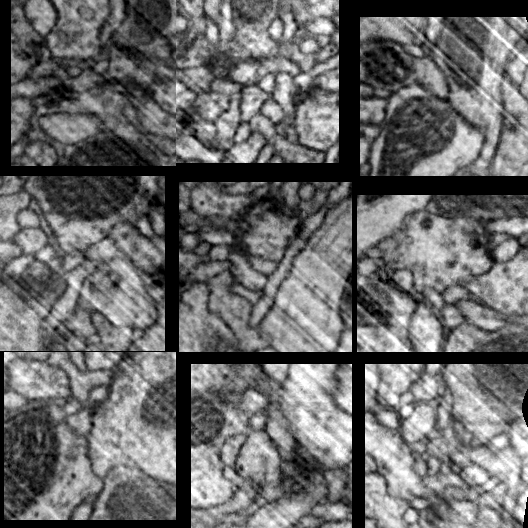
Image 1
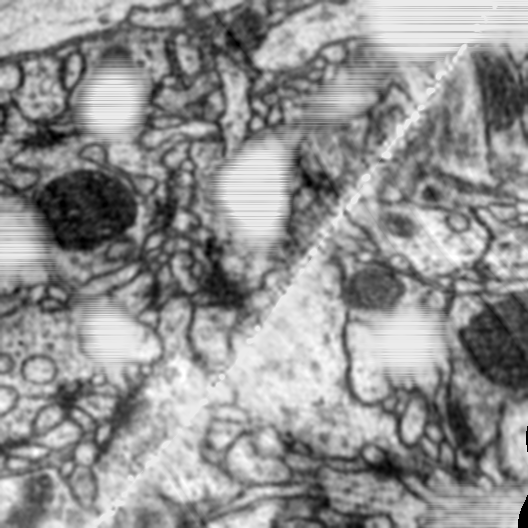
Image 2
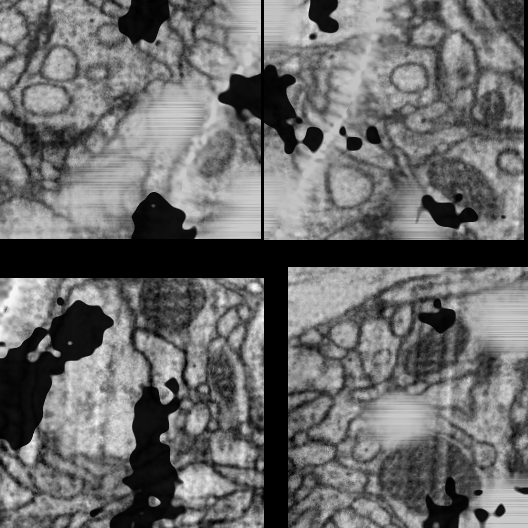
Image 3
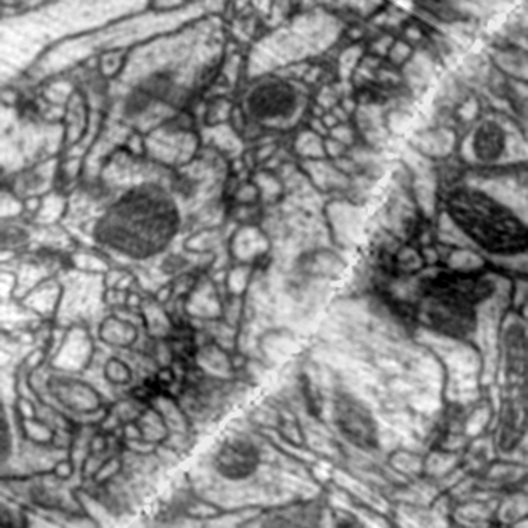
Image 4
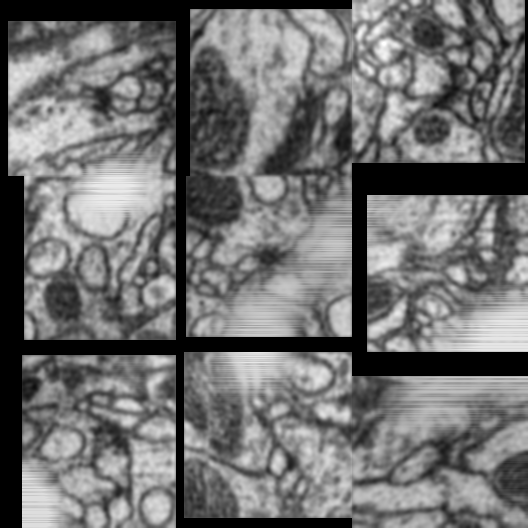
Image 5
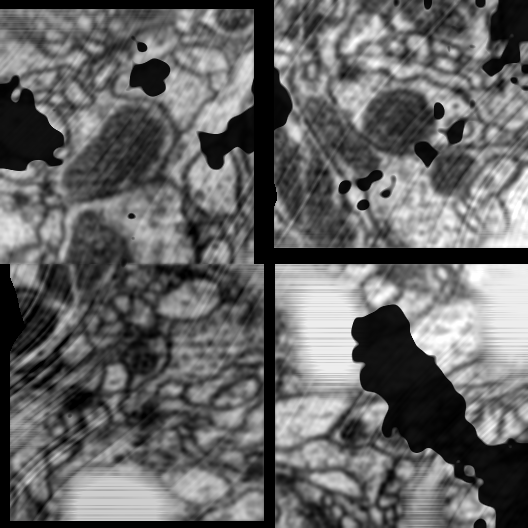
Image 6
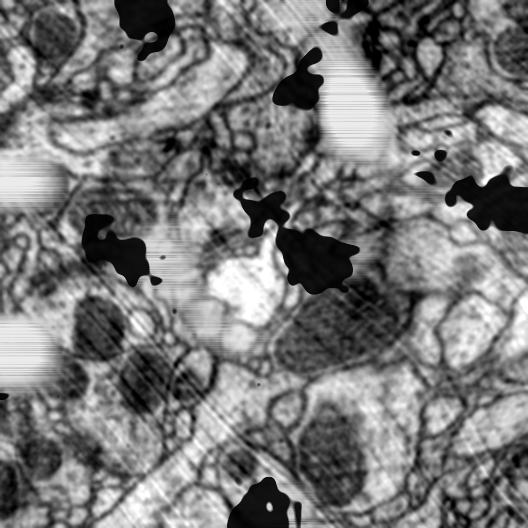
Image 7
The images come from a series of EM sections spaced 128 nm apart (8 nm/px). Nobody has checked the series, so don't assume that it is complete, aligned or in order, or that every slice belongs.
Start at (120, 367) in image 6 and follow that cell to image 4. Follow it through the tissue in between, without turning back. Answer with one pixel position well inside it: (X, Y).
(58, 91)

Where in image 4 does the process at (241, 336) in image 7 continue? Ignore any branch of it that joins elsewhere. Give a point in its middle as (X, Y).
(215, 362)

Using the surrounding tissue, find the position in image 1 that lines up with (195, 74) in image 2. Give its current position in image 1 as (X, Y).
(202, 21)

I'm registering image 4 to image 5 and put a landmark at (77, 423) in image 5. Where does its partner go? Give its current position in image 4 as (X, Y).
(5, 266)

